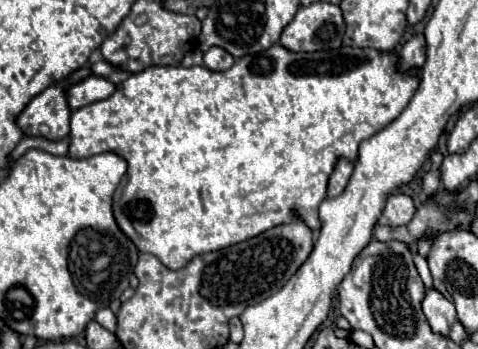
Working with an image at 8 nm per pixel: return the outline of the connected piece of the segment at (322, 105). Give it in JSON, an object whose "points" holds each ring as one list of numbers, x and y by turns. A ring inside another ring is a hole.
{"points":[[273,44,267,52,251,56,237,58,235,64,225,72,211,72,205,66,151,66,139,74,131,74,127,80,117,84,117,90,107,100,99,100,95,104,87,104,71,114,71,146,69,156,71,158,87,158,101,152,115,152,123,156,129,164,127,170,127,184,117,188,113,196,113,214,121,230,135,242,135,246,141,252,149,252,157,256,169,270,183,268,193,256,215,252,227,246,233,246,237,242,249,240,253,236,259,236,261,232,267,232,269,228,289,224,295,218,303,220,311,230,321,228,321,222,317,218,317,208,325,200,327,182,329,176,337,164,337,160,345,158,347,162,357,162,359,156,359,144,373,134,377,134,381,128,391,124,403,108,409,104,411,96,419,88,419,76,411,68,409,72,399,70,399,54,395,50,383,52,375,48,351,48,343,46,339,50,321,50,321,52,291,52,281,44]]}

